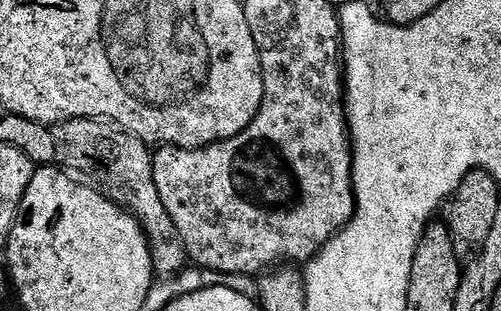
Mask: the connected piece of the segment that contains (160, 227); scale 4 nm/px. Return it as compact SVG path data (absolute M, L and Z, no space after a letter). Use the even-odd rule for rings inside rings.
M71 119L52 127L56 163L69 175L112 199L140 222L152 248L152 270L157 276L179 274L189 262L184 242L162 205L158 185L154 185L153 152L131 131L121 129L115 122L102 119Z

